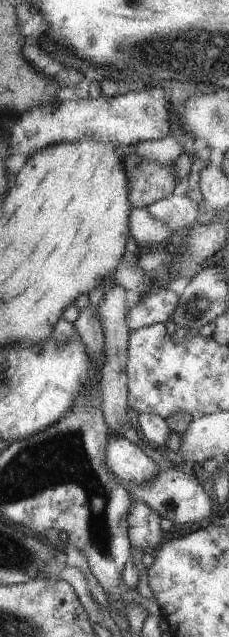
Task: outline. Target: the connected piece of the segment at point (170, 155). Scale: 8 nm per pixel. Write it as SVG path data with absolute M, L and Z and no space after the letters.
M175 134L155 141L144 141L137 146L135 156L163 165L173 165L183 152L184 145L180 141Z

